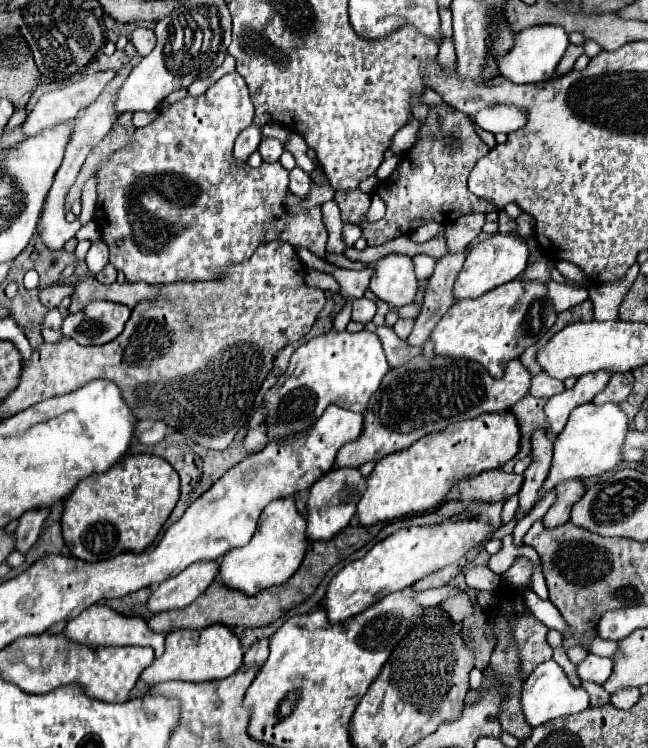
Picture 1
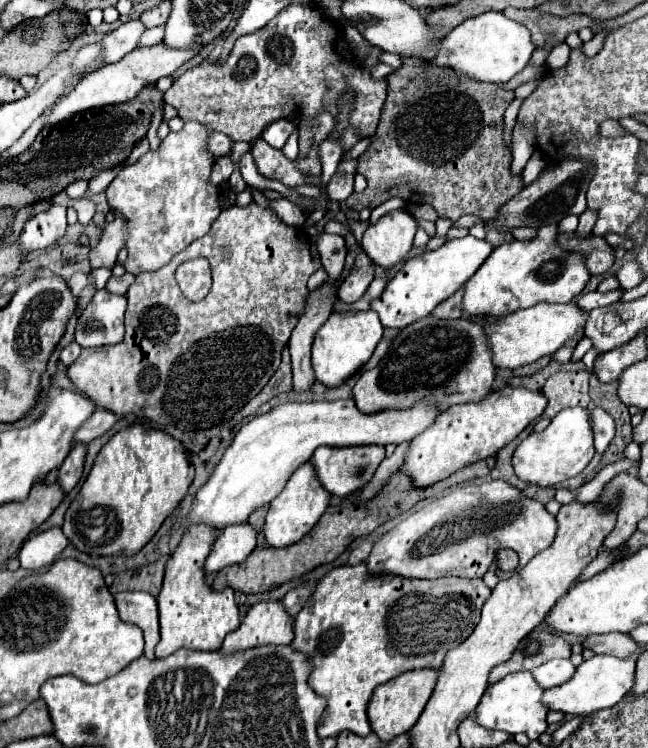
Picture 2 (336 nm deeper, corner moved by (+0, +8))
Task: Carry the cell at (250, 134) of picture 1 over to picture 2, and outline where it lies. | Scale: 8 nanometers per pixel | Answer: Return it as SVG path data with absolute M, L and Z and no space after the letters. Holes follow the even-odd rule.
M213 132L209 134L209 140L207 140L207 148L213 156L227 156L229 150L231 150L231 144L233 140L229 140L229 136L223 136L221 132Z

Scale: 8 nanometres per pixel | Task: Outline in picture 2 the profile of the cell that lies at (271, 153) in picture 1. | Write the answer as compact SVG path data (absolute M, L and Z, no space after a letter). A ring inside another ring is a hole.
M277 120L277 122L273 122L261 136L263 136L263 140L265 140L269 146L281 150L283 144L287 142L287 138L293 134L293 130L295 130L295 124L293 124L293 122L289 122L289 120Z

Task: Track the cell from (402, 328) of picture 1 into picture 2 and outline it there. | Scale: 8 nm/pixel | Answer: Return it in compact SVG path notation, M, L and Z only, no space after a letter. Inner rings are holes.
M459 288L453 296L449 296L441 306L437 306L433 310L433 316L435 318L461 318L463 316L463 308L461 308L461 302L463 302L463 288Z

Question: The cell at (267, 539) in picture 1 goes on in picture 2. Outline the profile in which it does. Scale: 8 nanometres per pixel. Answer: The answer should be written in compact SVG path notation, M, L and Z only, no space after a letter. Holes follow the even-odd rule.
M307 462L305 466L297 468L295 474L289 478L287 486L283 488L283 492L279 496L275 496L273 502L269 504L269 512L267 512L265 526L263 526L267 544L275 546L275 548L283 548L283 546L289 546L289 544L295 544L297 540L301 540L323 516L323 512L329 506L329 500L331 500L331 494L325 492L325 488L321 488L321 482L317 480L317 472L315 472L313 464Z

